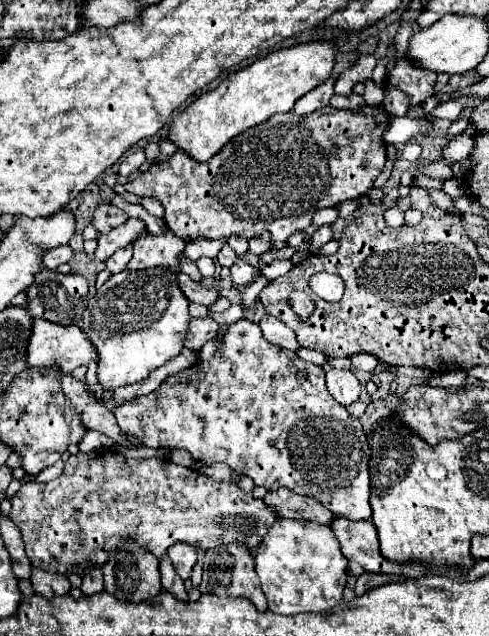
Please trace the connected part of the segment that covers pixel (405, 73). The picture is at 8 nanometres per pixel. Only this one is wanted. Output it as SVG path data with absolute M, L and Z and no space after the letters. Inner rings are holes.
M400 58L396 62L394 70L390 72L390 78L386 80L388 86L396 86L404 94L408 94L412 106L418 106L420 102L424 102L434 94L434 82L436 82L434 72L420 70L412 66L412 62L406 58Z

